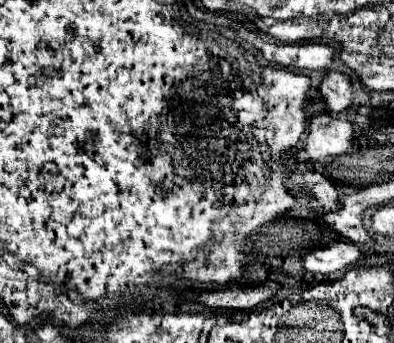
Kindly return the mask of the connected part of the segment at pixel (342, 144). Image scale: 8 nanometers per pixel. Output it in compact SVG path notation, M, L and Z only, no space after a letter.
M327 113L315 115L309 125L305 145L297 151L297 161L323 161L327 157L339 157L355 145L353 125L345 119L331 117Z

